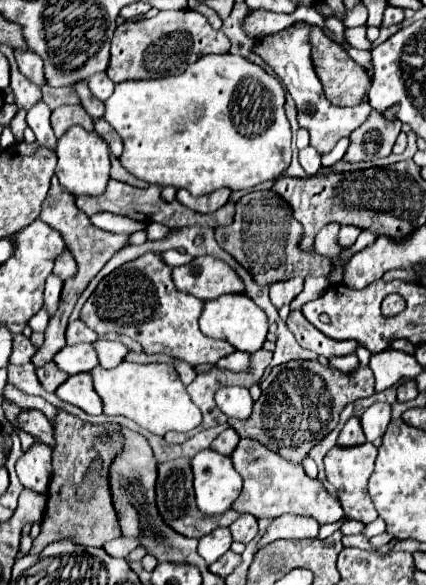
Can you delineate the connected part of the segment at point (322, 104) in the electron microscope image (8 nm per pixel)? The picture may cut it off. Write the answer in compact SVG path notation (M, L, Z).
M298 22L286 30L282 30L276 36L270 36L266 40L262 40L254 52L258 56L262 56L262 60L280 76L282 84L286 86L286 90L290 92L290 96L296 102L298 108L298 122L302 128L310 130L310 146L314 146L320 154L330 152L336 142L344 136L350 136L372 112L370 104L364 100L362 104L356 104L352 108L340 108L334 106L326 100L324 92L322 92L322 84L314 72L312 66L312 58L310 58L310 42L308 42L308 26Z

